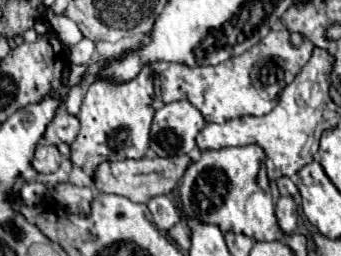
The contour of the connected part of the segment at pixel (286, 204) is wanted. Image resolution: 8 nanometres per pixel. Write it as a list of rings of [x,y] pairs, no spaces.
[[[281,196],[277,202],[277,220],[283,232],[291,234],[297,228],[297,202],[293,196]]]

